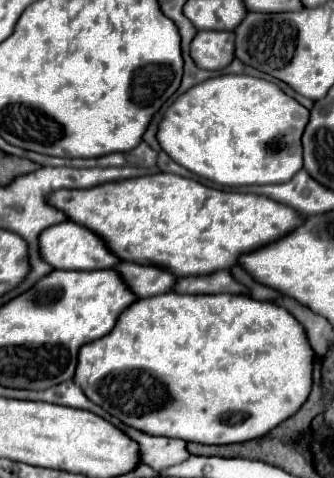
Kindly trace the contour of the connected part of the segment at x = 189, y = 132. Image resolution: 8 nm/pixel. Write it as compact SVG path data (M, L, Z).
M221 75L221 77L213 77L213 79L207 79L203 81L201 85L195 85L193 89L189 89L187 93L183 93L165 113L163 121L159 123L159 133L157 133L157 139L163 147L163 151L179 165L183 165L185 169L189 169L191 173L203 177L203 179L209 179L217 185L225 185L225 187L241 187L241 185L265 185L265 183L285 183L289 181L301 167L303 167L303 147L301 147L301 135L303 135L303 129L309 121L309 111L299 105L293 97L285 95L275 83L271 81L265 81L265 79L257 79L257 77L251 77L251 75Z

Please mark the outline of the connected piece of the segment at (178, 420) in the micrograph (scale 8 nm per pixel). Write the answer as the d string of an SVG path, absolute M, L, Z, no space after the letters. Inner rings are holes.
M165 293L165 295L155 295L149 299L137 299L137 303L127 307L125 313L121 313L115 329L109 335L105 335L99 341L83 345L79 349L79 361L77 361L77 371L75 371L73 381L79 383L83 393L91 401L95 401L95 405L107 409L107 413L111 413L125 425L135 427L143 433L171 437L171 431L175 431L175 437L183 441L195 441L195 443L205 443L205 445L227 445L227 443L243 443L243 441L259 439L267 435L271 429L275 429L279 423L295 415L311 393L313 361L315 361L315 351L311 349L311 345L307 345L307 335L303 333L303 325L299 325L299 321L295 321L295 317L291 317L291 313L285 307L279 307L267 301L255 301L245 295Z

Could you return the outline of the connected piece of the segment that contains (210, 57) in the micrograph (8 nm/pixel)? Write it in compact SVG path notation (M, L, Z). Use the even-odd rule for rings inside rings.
M199 31L191 43L191 57L199 69L225 69L235 59L235 33Z

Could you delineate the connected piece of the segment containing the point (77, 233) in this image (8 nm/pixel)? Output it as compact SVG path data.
M65 221L59 225L53 225L45 229L39 237L41 241L41 255L45 261L49 261L55 269L77 269L77 271L93 271L93 269L113 269L115 265L121 263L117 255L109 251L103 239L89 231L83 225L77 225L73 221Z

